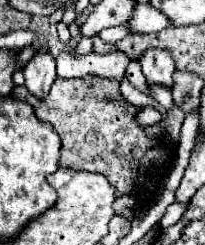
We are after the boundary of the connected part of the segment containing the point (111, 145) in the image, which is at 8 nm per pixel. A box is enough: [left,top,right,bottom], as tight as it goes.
[26,78,184,202]

